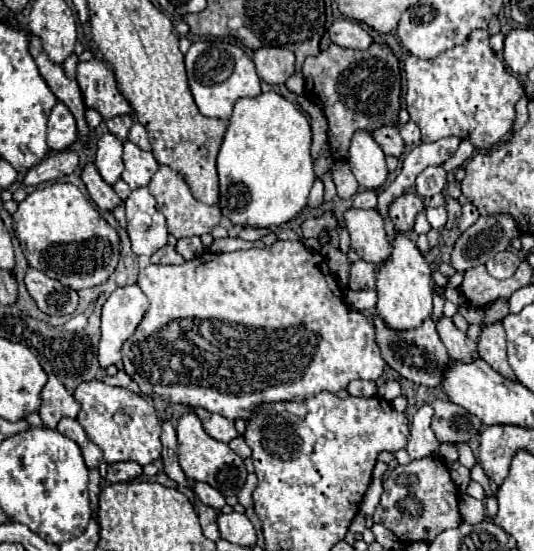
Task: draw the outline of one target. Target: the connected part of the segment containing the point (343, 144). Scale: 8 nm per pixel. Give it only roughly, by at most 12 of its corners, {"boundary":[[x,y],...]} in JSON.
{"boundary":[[331,44],[305,60],[305,96],[347,160],[357,130],[397,126],[401,76],[387,44]]}

